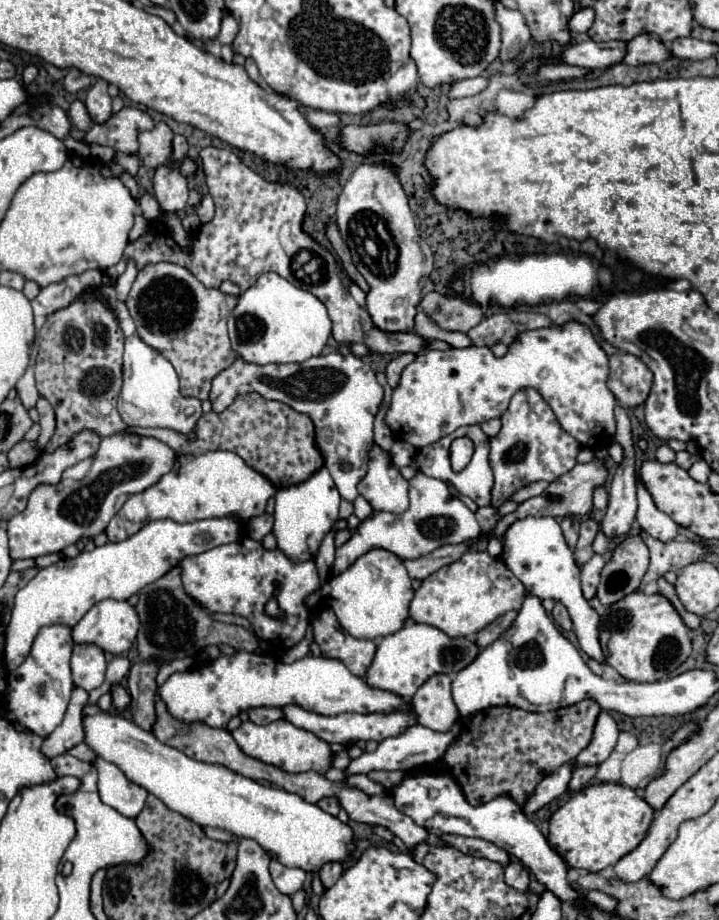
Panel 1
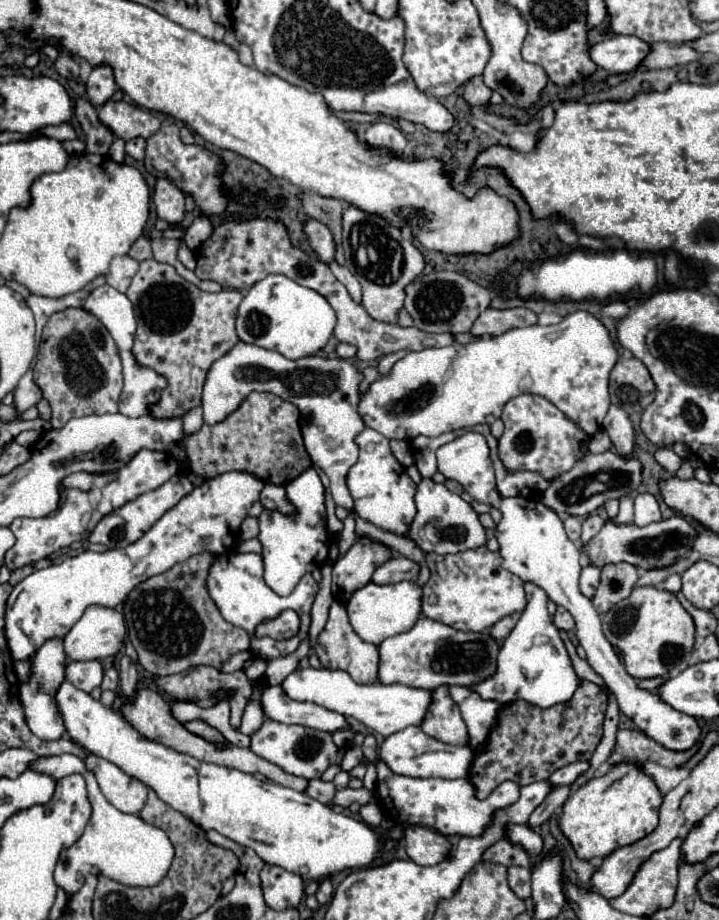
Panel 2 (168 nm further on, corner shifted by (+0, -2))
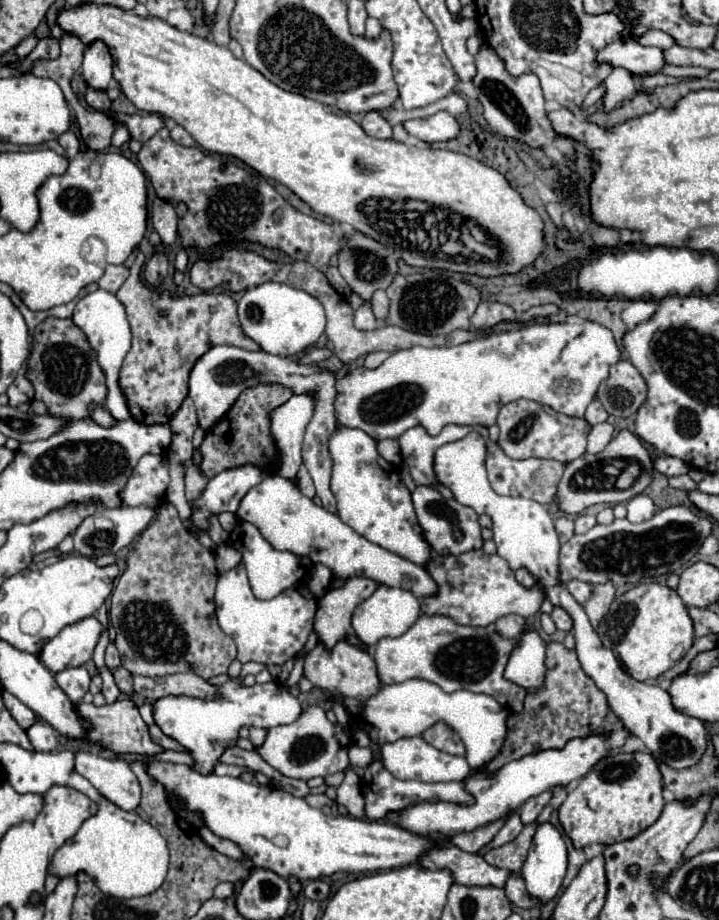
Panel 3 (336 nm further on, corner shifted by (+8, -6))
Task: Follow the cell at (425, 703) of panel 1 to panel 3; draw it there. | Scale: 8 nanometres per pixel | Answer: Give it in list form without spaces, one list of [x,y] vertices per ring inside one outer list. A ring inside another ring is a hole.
[[[438,722],[432,728],[428,728],[422,734],[422,738],[428,740],[428,744],[432,744],[434,748],[438,748],[442,752],[448,752],[448,754],[454,754],[454,756],[464,756],[466,754],[460,736],[444,722]]]

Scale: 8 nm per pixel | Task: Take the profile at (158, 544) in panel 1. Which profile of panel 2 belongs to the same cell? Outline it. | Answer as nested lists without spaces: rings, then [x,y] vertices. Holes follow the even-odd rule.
[[[248,472],[220,474],[194,488],[134,544],[106,552],[86,550],[26,576],[14,586],[6,606],[4,630],[12,658],[16,662],[28,660],[44,640],[66,636],[88,606],[100,604],[114,608],[122,604],[138,584],[168,572],[174,564],[194,554],[210,552],[220,556],[230,552],[236,546],[240,524],[244,516],[248,516],[250,506],[260,498],[262,488],[264,482],[256,480],[256,476],[248,476]]]

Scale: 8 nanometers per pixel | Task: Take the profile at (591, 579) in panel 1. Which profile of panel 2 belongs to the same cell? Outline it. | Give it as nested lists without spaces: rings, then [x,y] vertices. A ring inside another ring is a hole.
[[[594,564],[582,568],[582,574],[580,574],[580,592],[586,598],[592,598],[594,592],[596,592],[596,584],[600,584],[600,568],[594,566]]]

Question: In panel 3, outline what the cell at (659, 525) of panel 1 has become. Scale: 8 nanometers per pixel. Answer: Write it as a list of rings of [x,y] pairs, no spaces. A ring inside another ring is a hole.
[[[640,494],[640,496],[634,496],[632,500],[628,500],[628,520],[630,522],[650,520],[656,514],[656,510],[658,508],[654,506],[652,498],[646,494]]]

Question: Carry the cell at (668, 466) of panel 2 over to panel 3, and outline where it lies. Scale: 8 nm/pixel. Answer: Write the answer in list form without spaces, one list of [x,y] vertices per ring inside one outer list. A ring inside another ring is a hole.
[[[664,456],[664,458],[658,458],[654,462],[656,470],[666,474],[666,476],[678,476],[678,474],[688,474],[690,466],[686,462],[682,462],[680,458],[672,458],[672,456]]]

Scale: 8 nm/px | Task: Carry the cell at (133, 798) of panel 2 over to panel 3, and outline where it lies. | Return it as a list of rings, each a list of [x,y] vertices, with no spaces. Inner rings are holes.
[[[90,752],[76,754],[76,770],[92,782],[98,792],[104,792],[108,800],[120,804],[124,810],[136,810],[140,804],[140,784],[130,764],[122,758],[106,758]]]

